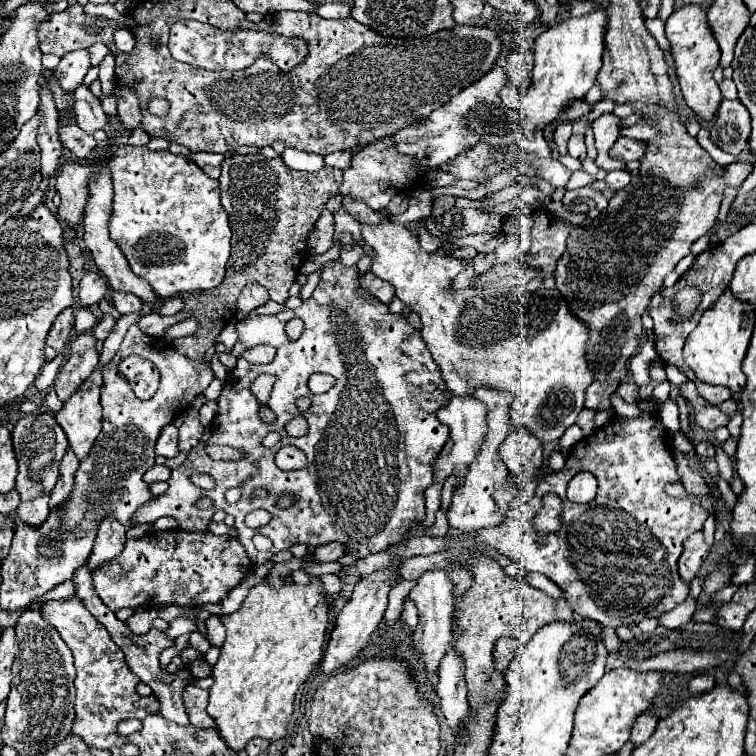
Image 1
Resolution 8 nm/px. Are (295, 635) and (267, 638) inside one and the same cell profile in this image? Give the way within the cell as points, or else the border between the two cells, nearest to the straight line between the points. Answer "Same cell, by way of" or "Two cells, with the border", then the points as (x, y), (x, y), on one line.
Same cell, by way of (281, 634)

